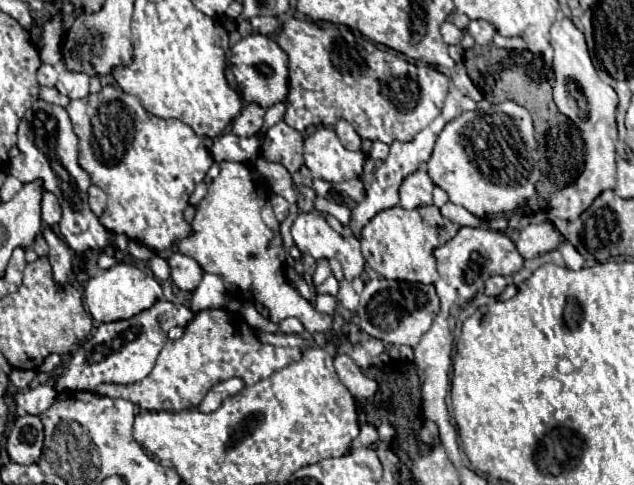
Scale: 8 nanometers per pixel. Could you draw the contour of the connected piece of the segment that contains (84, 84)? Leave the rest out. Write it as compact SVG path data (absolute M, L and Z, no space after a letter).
M63 70L59 74L57 88L61 88L69 98L85 98L89 94L89 76Z

